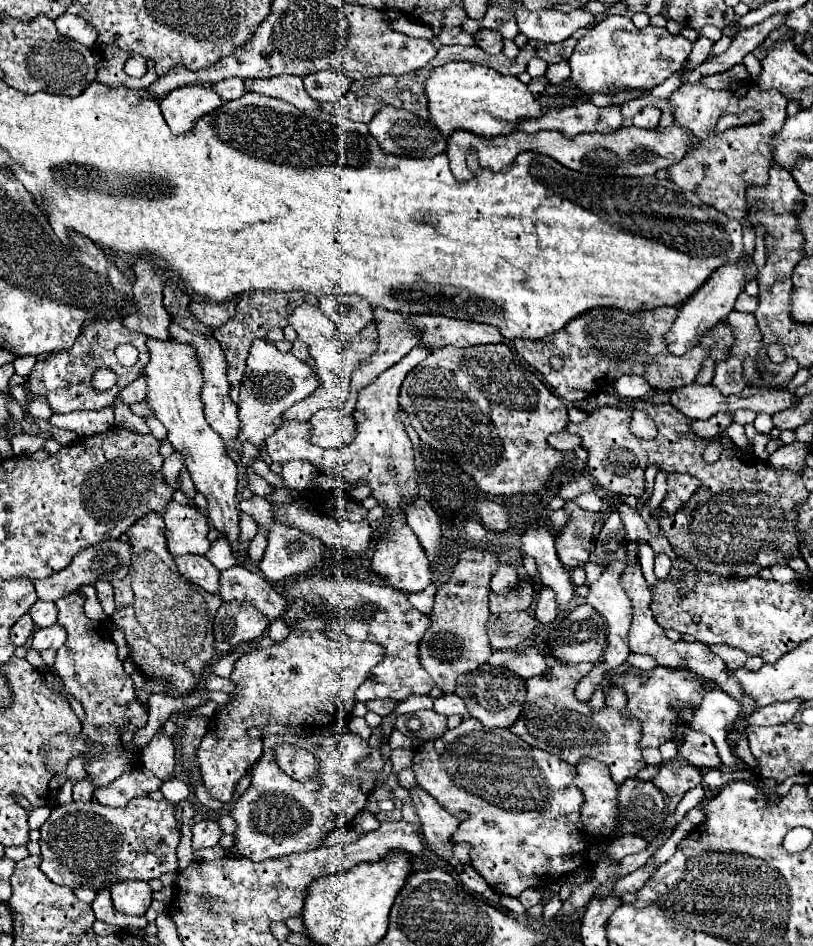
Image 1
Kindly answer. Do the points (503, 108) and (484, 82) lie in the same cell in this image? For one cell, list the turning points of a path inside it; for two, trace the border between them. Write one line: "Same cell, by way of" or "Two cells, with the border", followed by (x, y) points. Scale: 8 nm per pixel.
Same cell, by way of (492, 94)

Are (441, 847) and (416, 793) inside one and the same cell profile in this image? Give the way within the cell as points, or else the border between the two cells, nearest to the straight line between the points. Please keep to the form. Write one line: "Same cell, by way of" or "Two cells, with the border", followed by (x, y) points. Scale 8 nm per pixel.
Same cell, by way of (441, 837), (424, 797)

